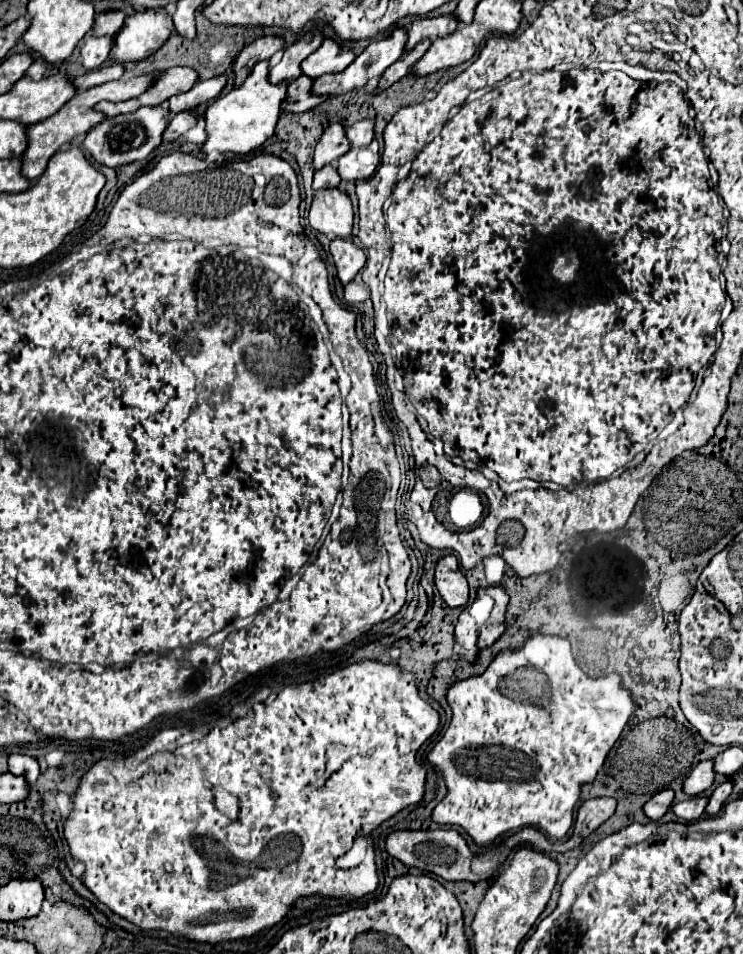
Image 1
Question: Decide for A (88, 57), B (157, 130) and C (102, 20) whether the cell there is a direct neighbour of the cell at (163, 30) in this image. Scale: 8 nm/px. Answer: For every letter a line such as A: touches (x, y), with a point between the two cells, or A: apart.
A: touches (110, 50)
B: apart
C: touches (121, 27)

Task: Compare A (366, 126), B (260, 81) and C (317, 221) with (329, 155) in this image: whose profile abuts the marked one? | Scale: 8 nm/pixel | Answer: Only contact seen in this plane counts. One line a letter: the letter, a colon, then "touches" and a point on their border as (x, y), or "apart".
A: touches (347, 138)
B: apart
C: apart

